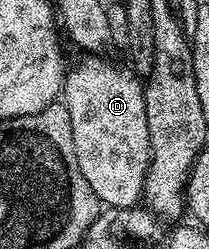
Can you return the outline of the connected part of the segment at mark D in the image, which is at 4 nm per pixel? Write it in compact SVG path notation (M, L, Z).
M88 53L83 56L85 59L77 65L76 71L69 70L64 76L62 88L62 102L64 108L70 113L70 129L74 137L74 153L78 157L78 169L82 169L82 177L86 177L86 185L94 189L94 193L100 198L104 207L135 207L141 202L144 194L144 182L148 172L148 162L150 161L150 129L146 129L146 101L144 100L144 83L131 70L123 71L120 67L115 67L105 56L100 53Z

